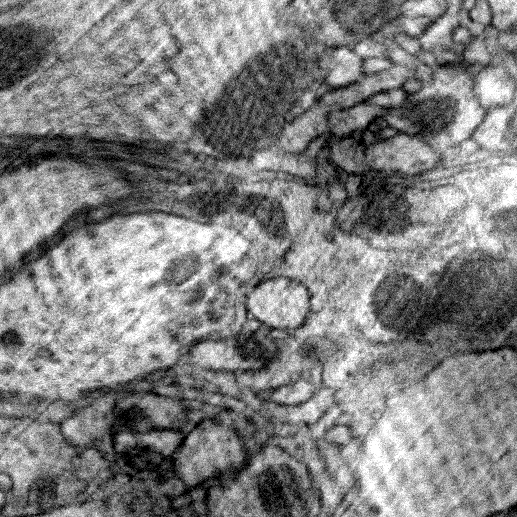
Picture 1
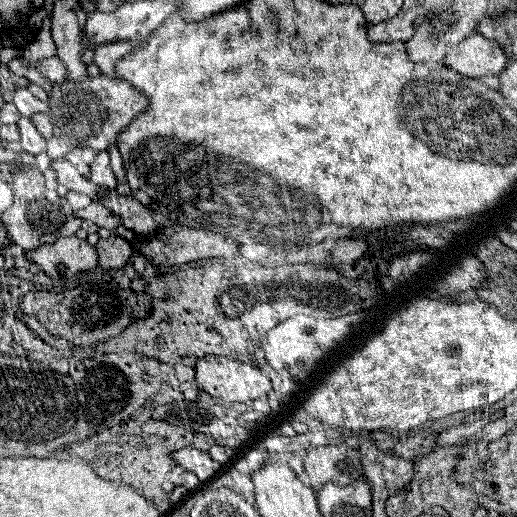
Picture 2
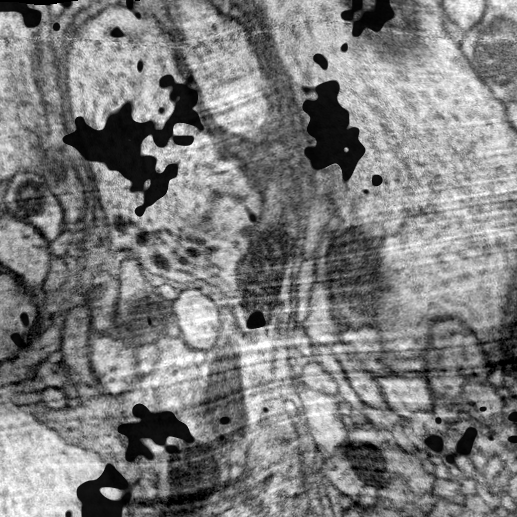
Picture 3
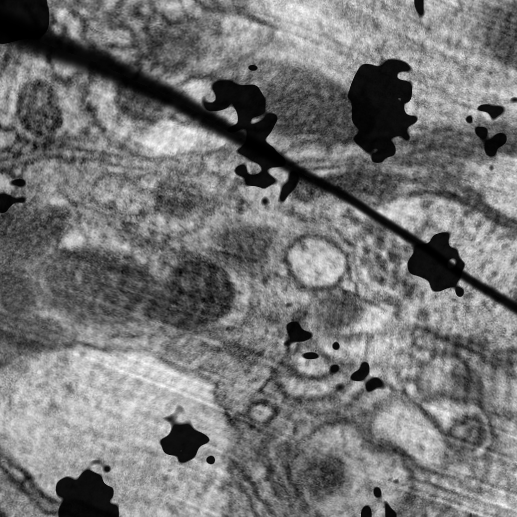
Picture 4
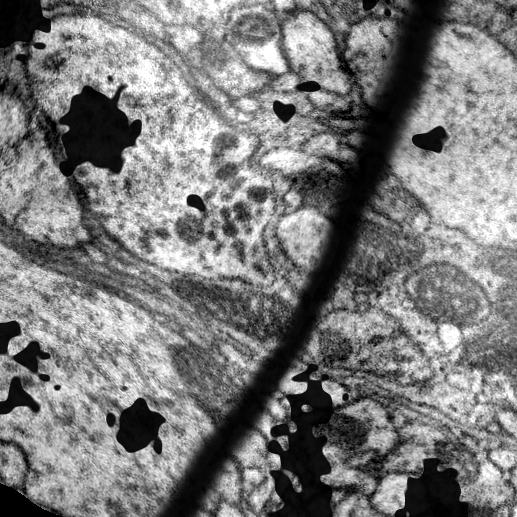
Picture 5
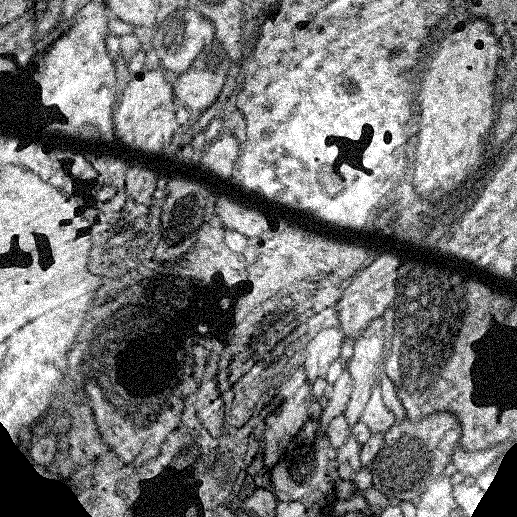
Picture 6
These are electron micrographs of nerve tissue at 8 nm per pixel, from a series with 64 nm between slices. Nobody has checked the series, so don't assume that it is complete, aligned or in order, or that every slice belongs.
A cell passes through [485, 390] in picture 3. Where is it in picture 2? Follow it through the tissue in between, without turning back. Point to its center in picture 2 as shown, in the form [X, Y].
[66, 22]

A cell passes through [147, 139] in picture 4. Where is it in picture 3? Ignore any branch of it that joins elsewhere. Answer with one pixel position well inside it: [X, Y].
[320, 409]

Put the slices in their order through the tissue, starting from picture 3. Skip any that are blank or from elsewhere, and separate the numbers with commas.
3, 5, 4, 1, 2, 6

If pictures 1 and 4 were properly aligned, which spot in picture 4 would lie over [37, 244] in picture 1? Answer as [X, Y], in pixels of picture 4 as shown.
[505, 215]

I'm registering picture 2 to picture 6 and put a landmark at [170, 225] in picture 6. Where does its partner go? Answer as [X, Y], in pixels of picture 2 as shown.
[175, 421]

